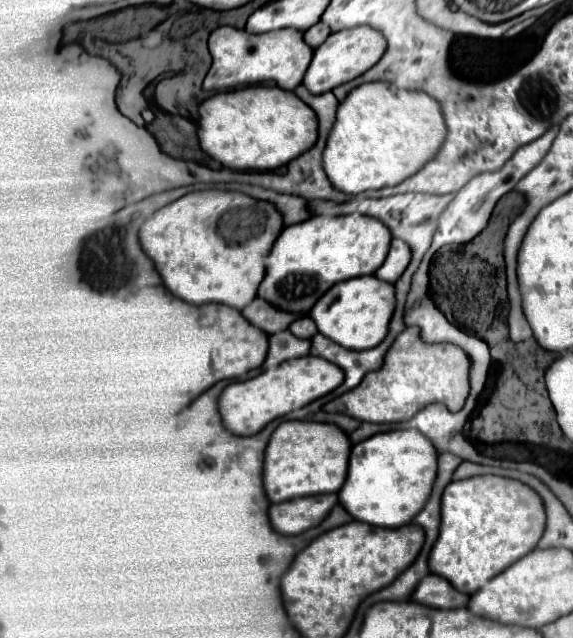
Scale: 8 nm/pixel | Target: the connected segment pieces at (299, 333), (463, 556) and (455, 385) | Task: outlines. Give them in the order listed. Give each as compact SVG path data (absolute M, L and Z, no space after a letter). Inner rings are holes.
M301 316L301 318L297 318L297 320L289 326L289 332L291 332L293 336L297 336L297 338L311 338L311 336L317 332L317 328L315 328L315 324L311 322L309 316Z
M473 476L451 482L441 496L441 526L429 554L429 572L445 578L455 590L473 594L487 580L531 552L543 534L543 526L541 498L517 480Z
M415 326L405 328L395 338L391 348L387 350L383 366L379 370L369 372L357 388L353 388L353 390L345 392L343 396L331 400L325 406L325 412L341 412L341 414L347 414L355 420L371 422L371 424L393 424L393 422L409 420L417 410L421 410L423 406L433 404L433 402L445 404L451 412L461 410L467 396L469 396L469 360L467 360L465 352L453 344L425 344L419 340L421 340L419 328L415 328Z

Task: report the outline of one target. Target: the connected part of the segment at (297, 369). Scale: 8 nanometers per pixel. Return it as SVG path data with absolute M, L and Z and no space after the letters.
M303 356L287 360L273 370L265 370L259 376L245 382L231 382L219 396L219 414L225 430L237 436L253 436L265 424L281 418L293 410L307 406L309 402L333 392L343 382L343 370L323 358Z

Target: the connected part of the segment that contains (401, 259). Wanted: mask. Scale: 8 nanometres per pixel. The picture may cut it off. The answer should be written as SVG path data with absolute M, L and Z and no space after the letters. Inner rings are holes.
M393 238L393 240L391 240L389 254L387 254L383 266L375 272L375 276L377 276L379 280L383 280L383 282L393 284L393 282L403 274L403 270L407 268L409 258L411 258L411 250L409 250L409 246L407 246L403 240Z

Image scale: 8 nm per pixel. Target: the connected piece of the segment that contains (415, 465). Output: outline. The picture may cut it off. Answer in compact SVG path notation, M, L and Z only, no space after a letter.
M381 432L353 446L347 480L339 490L339 504L357 522L379 528L399 528L409 524L427 502L435 472L437 452L421 432Z

